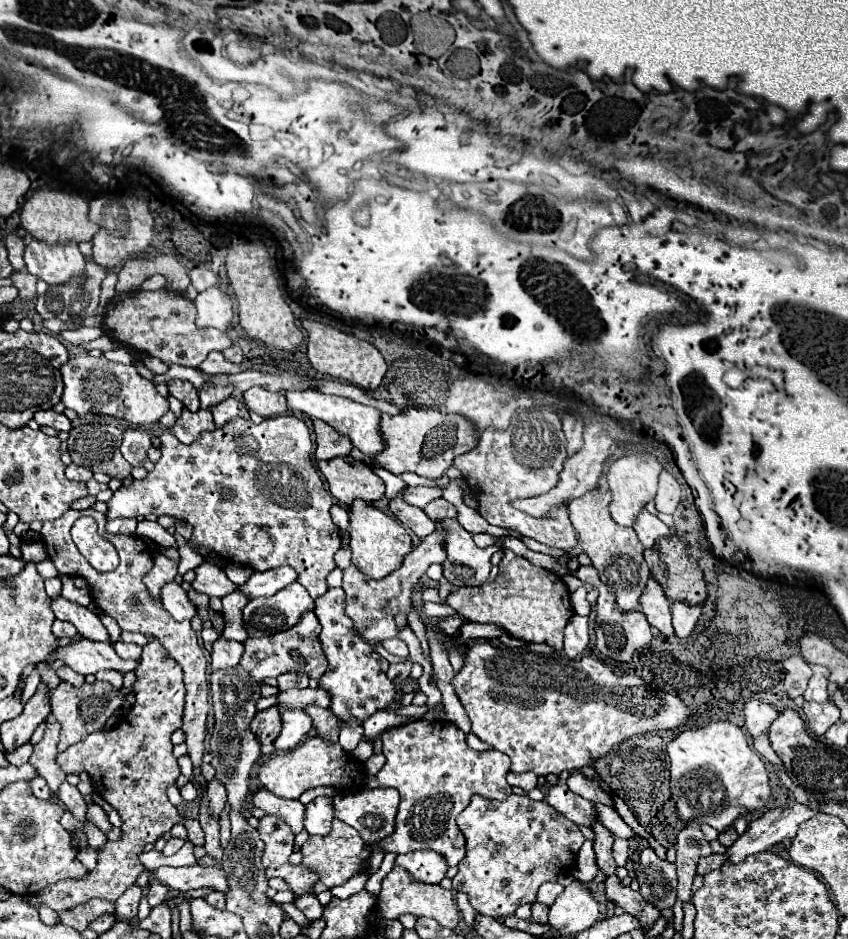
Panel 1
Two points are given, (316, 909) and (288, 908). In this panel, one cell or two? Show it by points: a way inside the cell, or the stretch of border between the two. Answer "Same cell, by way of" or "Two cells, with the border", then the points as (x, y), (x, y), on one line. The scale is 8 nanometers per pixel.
Two cells, with the border (293, 902), (296, 904), (296, 907), (311, 922)

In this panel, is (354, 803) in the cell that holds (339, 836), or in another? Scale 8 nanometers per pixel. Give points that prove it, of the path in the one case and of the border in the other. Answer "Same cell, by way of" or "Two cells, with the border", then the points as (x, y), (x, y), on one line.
Two cells, with the border (334, 818), (338, 818), (340, 821), (350, 825), (350, 827), (354, 827), (360, 834), (360, 837), (371, 847), (369, 872)

